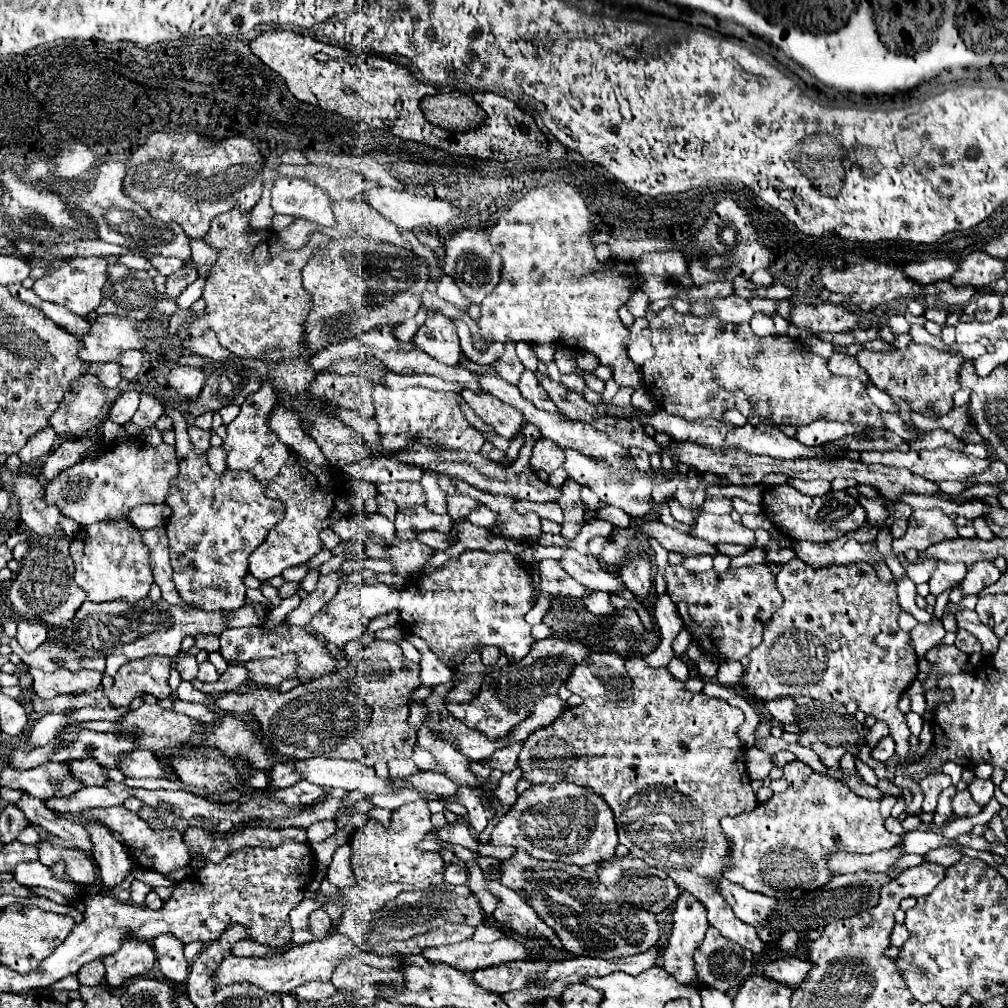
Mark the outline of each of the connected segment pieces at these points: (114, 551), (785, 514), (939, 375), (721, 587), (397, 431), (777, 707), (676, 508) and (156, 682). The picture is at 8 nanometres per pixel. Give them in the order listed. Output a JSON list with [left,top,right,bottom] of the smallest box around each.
[[72,519,152,603],[762,485,866,543],[856,343,964,417],[664,563,784,659],[372,387,484,453],[764,697,798,723],[668,499,694,527],[106,655,170,705]]

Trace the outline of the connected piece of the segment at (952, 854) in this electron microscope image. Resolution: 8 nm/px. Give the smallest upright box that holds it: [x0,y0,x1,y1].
[926,847,964,867]

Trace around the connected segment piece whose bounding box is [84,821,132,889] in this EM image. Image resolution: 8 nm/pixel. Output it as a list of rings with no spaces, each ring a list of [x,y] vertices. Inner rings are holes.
[[[88,821],[84,827],[92,841],[92,857],[100,869],[100,879],[106,889],[114,889],[132,871],[132,857],[102,823]]]

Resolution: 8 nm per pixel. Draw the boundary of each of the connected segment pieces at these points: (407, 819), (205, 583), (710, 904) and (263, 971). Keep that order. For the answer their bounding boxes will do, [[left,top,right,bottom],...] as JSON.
[[342,799,444,923],[164,409,284,611],[518,657,764,953],[212,931,362,993]]

